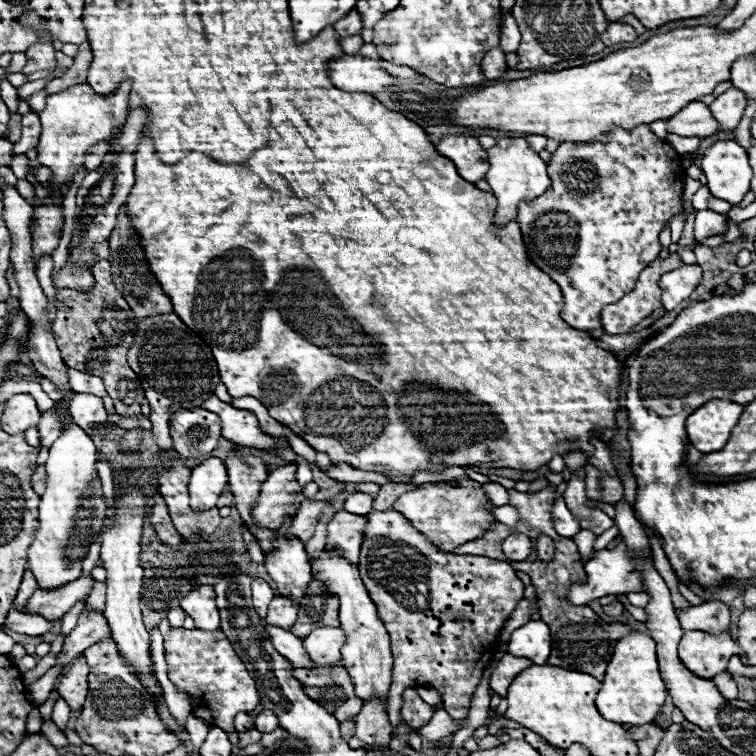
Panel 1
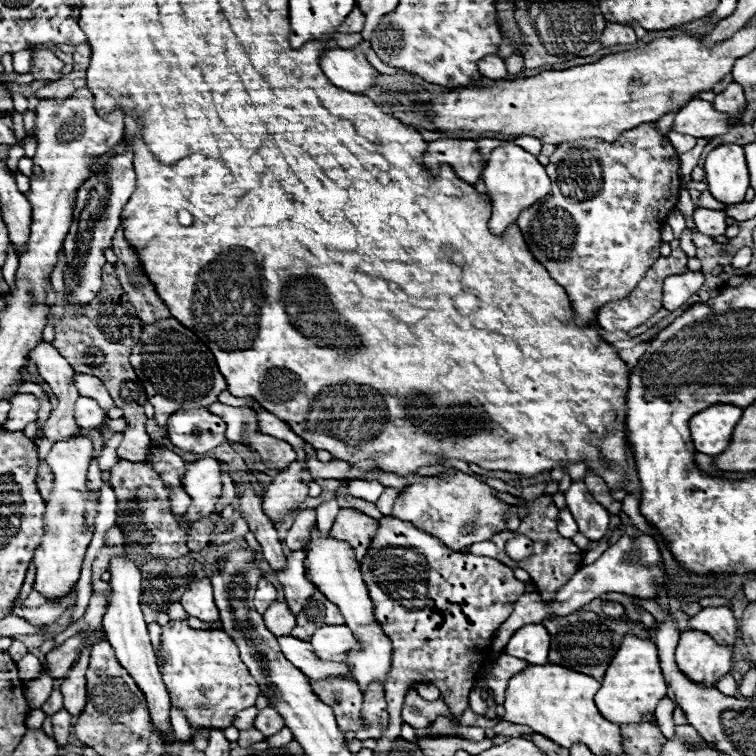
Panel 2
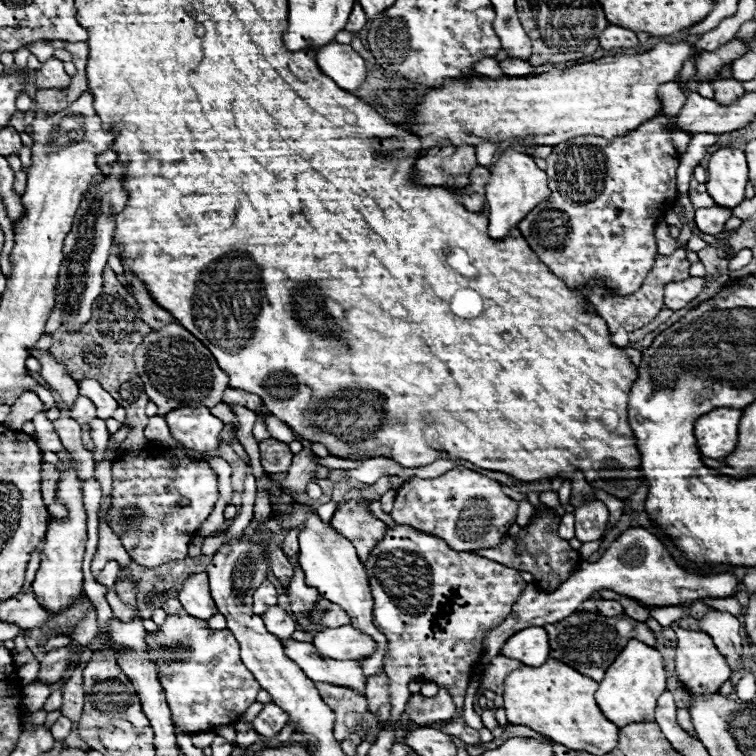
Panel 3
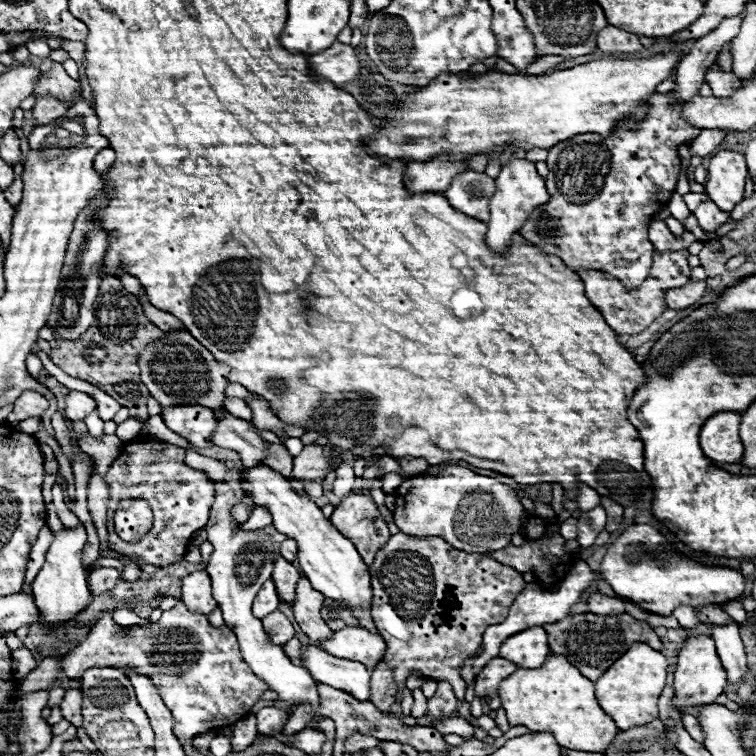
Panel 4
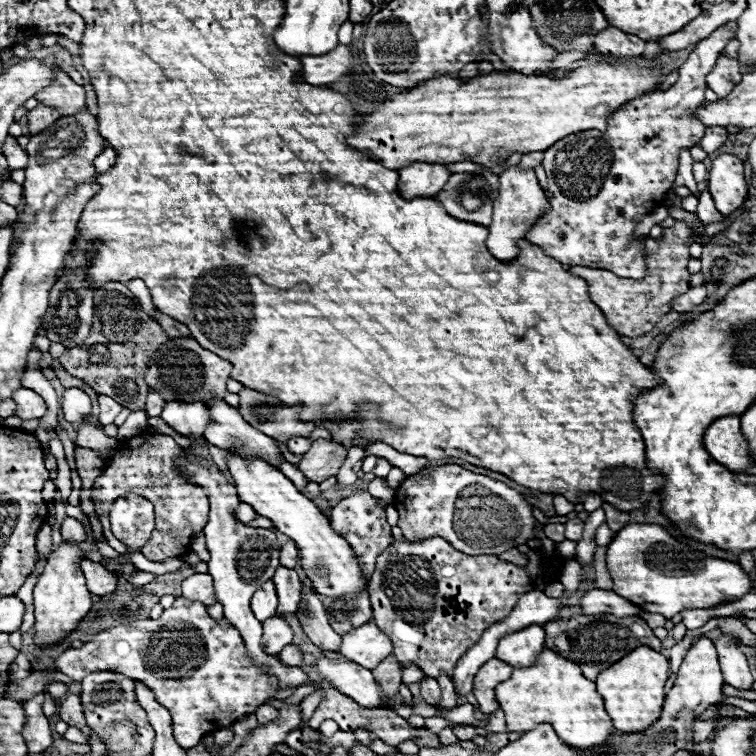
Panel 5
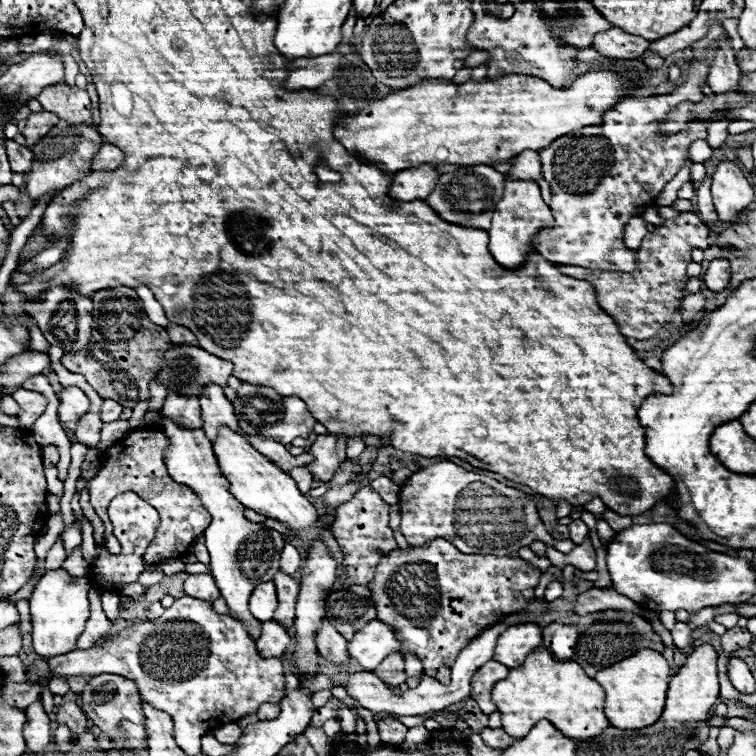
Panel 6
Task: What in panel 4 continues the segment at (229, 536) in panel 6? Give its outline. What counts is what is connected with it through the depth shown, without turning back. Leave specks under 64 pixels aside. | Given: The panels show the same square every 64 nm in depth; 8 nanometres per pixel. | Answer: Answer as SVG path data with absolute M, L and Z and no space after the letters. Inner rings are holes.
M230 486L216 488L214 494L214 504L210 510L210 522L206 524L208 532L208 542L214 546L214 552L208 560L206 572L212 578L212 592L214 600L222 608L226 626L230 626L240 642L240 650L244 656L244 662L254 670L258 678L262 678L270 690L278 692L280 700L292 700L294 706L310 702L312 704L312 718L318 712L318 692L316 692L316 682L304 670L302 666L294 666L286 656L282 646L270 644L262 622L252 616L252 600L260 586L272 578L272 570L276 564L276 544L270 534L264 530L242 530L240 524L230 516L232 506L236 504L234 490Z

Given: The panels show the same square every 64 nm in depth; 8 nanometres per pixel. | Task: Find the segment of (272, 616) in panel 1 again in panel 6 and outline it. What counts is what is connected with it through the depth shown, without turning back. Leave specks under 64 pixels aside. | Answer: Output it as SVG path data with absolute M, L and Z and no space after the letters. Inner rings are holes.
M274 620L262 622L262 634L256 640L256 650L262 658L280 658L290 646L292 636Z

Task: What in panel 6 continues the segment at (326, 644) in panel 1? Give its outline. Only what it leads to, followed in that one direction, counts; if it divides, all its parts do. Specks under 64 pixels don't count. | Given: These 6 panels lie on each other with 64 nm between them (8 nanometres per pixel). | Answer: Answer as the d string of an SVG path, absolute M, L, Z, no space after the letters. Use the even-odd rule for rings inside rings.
M380 620L368 622L348 642L350 656L366 670L374 670L388 654L398 652L400 648L402 648L402 642L396 638L396 632L392 630L392 626Z

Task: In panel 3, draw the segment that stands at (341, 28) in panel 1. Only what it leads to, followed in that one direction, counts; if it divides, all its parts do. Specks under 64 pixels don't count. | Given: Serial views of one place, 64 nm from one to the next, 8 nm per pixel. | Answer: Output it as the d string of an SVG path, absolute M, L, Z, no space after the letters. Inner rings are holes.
M356 2L354 8L352 8L352 14L350 14L350 18L348 18L346 30L350 30L350 32L360 32L360 30L366 26L366 22L368 22L368 18L366 18L362 6Z

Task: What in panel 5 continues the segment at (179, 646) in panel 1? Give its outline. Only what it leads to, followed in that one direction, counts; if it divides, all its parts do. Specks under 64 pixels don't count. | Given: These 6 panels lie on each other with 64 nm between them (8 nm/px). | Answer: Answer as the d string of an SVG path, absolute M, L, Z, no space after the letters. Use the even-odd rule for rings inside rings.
M182 596L176 598L172 608L164 610L158 620L132 620L130 624L94 634L92 640L86 642L82 648L68 648L54 660L54 670L68 674L76 682L96 670L112 670L148 684L156 700L172 714L174 738L184 750L196 748L206 734L222 726L234 724L240 716L254 714L258 706L266 704L268 700L274 700L274 694L278 692L276 680L248 658L248 650L240 632L232 624L228 624L226 618L210 618L202 602L188 602L188 598Z

